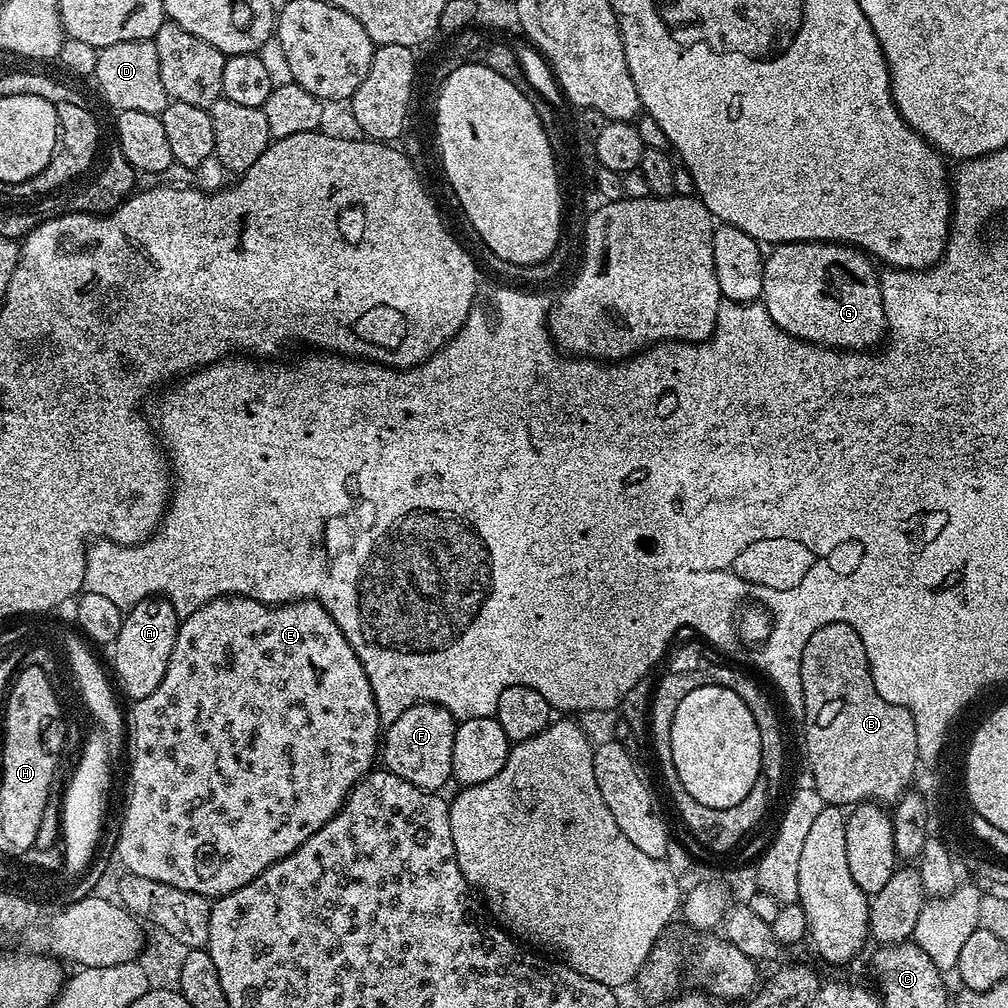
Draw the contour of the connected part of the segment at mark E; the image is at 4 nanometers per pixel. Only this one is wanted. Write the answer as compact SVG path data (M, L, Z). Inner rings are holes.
M220 596L216 600L206 602L206 606L194 610L194 614L181 619L178 638L174 642L174 650L170 654L170 662L166 666L166 678L162 678L162 682L158 682L154 694L146 694L146 698L135 701L131 707L132 709L127 709L126 712L128 760L132 763L128 768L128 805L124 808L124 821L120 824L120 837L116 840L116 856L120 859L125 873L133 872L138 874L138 878L154 878L154 882L166 882L166 886L178 886L178 890L190 890L194 894L202 894L209 898L219 898L246 886L251 880L258 878L258 874L262 874L262 870L266 870L274 862L294 854L294 850L298 850L298 846L302 846L302 842L306 842L306 838L310 838L310 834L318 834L318 830L322 830L322 826L326 826L326 822L330 822L330 818L334 818L334 814L340 812L341 806L344 805L345 800L352 792L352 787L373 771L375 764L372 763L375 760L377 763L378 743L382 736L380 715L376 699L370 690L370 680L366 678L366 670L362 670L362 664L358 662L358 656L354 654L350 642L346 642L342 630L338 630L338 622L334 622L334 618L330 618L330 614L317 600L293 600L291 604L263 604L254 598L245 596Z

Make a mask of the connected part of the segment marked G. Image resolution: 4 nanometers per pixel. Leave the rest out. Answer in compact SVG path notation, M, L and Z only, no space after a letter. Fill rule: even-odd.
M836 243L836 250L806 262L796 262L796 244L778 244L769 252L764 256L766 307L786 334L837 350L872 350L885 339L880 277L867 252ZM784 260L792 260L792 264L784 264Z

